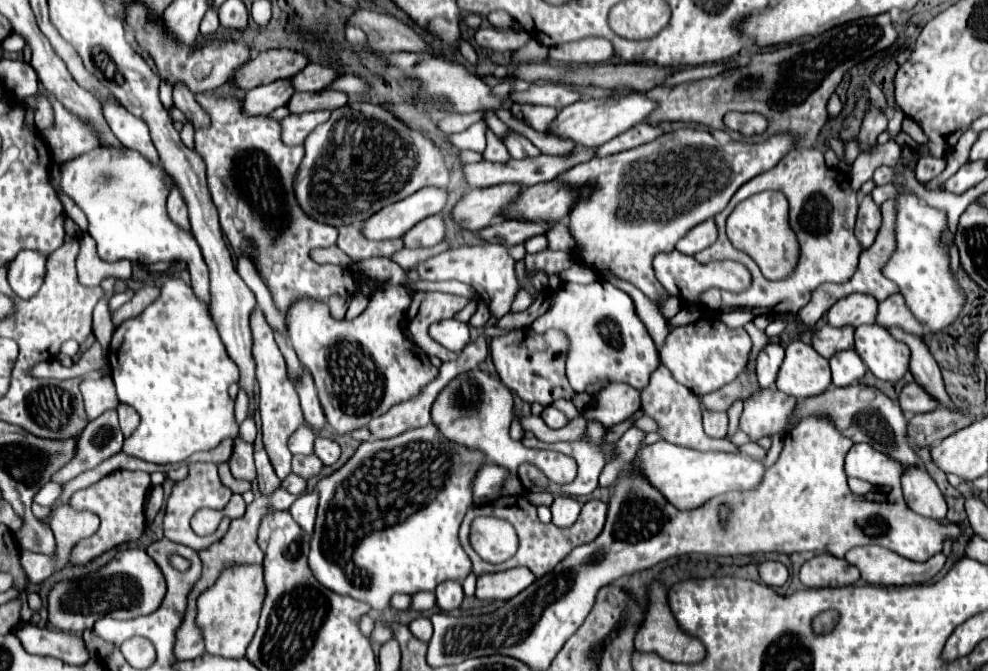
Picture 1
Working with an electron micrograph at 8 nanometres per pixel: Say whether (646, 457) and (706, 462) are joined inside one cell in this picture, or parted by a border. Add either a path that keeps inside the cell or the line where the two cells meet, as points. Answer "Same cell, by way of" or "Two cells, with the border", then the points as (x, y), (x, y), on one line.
Same cell, by way of (676, 464)

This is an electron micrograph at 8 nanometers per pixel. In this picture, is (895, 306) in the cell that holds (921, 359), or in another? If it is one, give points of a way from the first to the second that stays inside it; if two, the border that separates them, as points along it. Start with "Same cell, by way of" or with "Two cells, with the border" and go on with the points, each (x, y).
Two cells, with the border (888, 328), (894, 326), (898, 327), (898, 329), (901, 329), (902, 331), (905, 331), (906, 333), (916, 335), (916, 337), (924, 337)

